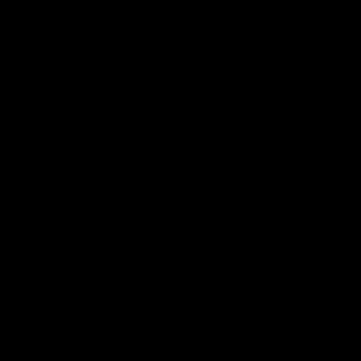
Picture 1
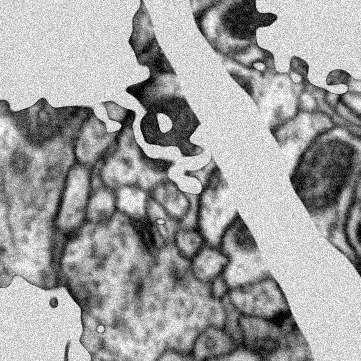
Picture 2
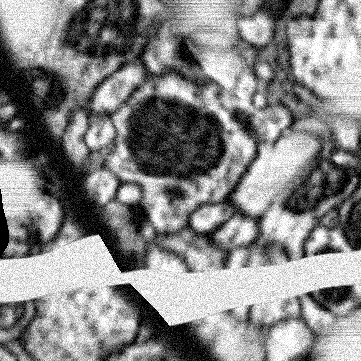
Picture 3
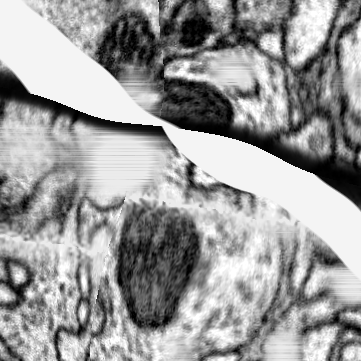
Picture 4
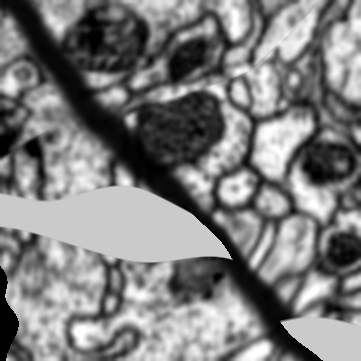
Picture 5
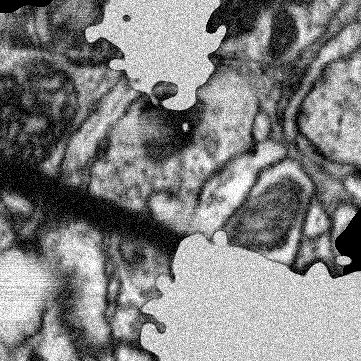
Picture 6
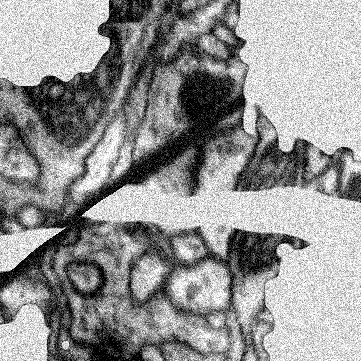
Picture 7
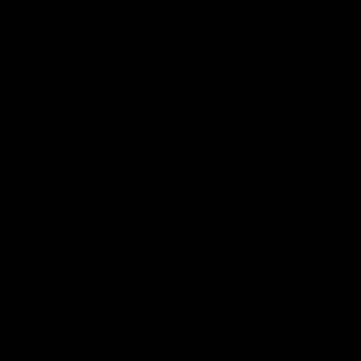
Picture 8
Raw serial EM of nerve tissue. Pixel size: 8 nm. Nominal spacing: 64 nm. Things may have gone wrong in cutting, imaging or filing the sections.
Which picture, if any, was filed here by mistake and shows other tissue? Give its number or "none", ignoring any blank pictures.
none

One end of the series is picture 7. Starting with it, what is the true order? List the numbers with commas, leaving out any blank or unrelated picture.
7, 6, 2, 3, 5, 4

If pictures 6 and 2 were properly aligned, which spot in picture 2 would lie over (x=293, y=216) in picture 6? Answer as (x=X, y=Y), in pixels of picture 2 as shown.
(x=341, y=177)

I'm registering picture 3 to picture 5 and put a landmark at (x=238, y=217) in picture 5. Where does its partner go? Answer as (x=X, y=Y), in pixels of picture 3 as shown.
(x=210, y=236)

